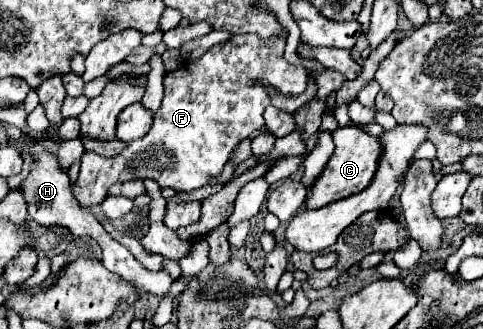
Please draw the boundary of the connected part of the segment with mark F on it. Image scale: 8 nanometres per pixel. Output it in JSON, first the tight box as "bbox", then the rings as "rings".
{"bbox":[70,30,308,208],"rings":[[[286,30],[270,38],[260,38],[258,34],[234,34],[228,42],[212,46],[202,58],[194,62],[182,62],[176,72],[166,74],[164,76],[164,100],[162,100],[160,110],[154,114],[154,124],[146,136],[126,142],[126,148],[114,158],[104,158],[96,152],[84,152],[82,162],[80,162],[78,180],[70,184],[70,190],[76,202],[82,208],[94,208],[108,196],[108,190],[114,184],[128,182],[134,178],[140,178],[140,180],[152,178],[162,188],[174,188],[178,192],[190,192],[190,190],[196,190],[208,184],[212,176],[218,176],[222,172],[224,164],[230,158],[232,148],[240,144],[244,138],[248,138],[254,130],[260,130],[264,126],[262,114],[264,114],[264,108],[270,104],[270,98],[262,82],[272,84],[286,96],[298,96],[306,90],[308,70],[302,66],[288,64],[282,58],[286,38],[288,38]]]}

